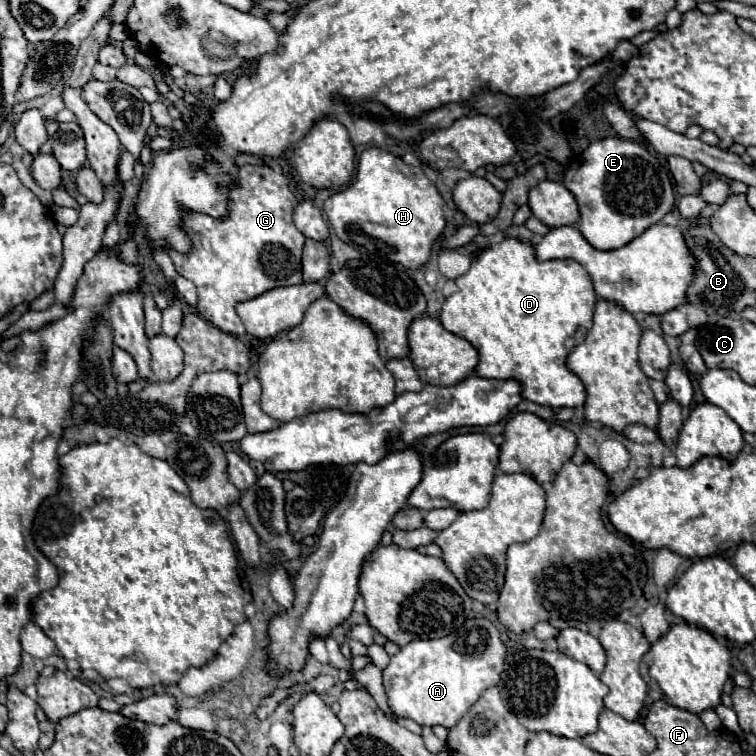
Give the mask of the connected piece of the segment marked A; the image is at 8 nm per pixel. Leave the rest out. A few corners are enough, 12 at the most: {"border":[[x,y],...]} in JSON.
{"border":[[489,619],[415,639],[383,669],[391,711],[453,727],[499,683]]}

